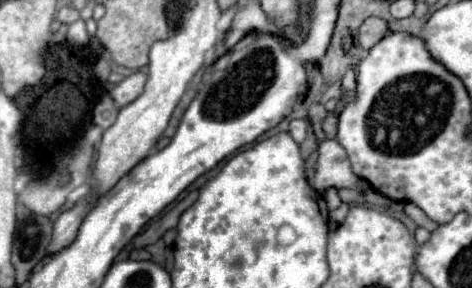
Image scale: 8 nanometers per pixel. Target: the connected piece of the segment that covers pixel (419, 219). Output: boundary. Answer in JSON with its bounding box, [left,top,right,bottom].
[405,203,437,231]

